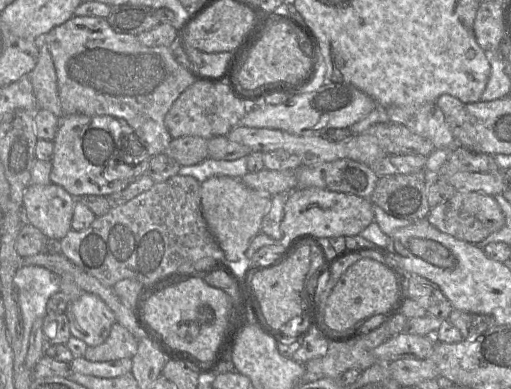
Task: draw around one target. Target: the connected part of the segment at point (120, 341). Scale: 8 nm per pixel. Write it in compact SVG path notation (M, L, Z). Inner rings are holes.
M116 322L112 325L108 338L98 346L88 346L83 358L90 362L132 359L137 353L138 344L139 341Z

